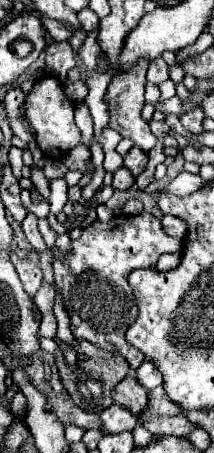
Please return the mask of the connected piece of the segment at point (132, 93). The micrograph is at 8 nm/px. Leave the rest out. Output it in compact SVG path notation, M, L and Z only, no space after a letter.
M140 58L134 66L122 70L122 72L118 70L116 76L112 78L112 82L108 86L108 94L106 94L106 100L110 104L110 126L116 128L122 134L122 138L134 140L134 144L138 148L144 148L144 152L148 152L156 146L156 136L150 132L150 126L140 116L140 112L144 108L144 84L146 84L148 64L150 64L148 58Z

